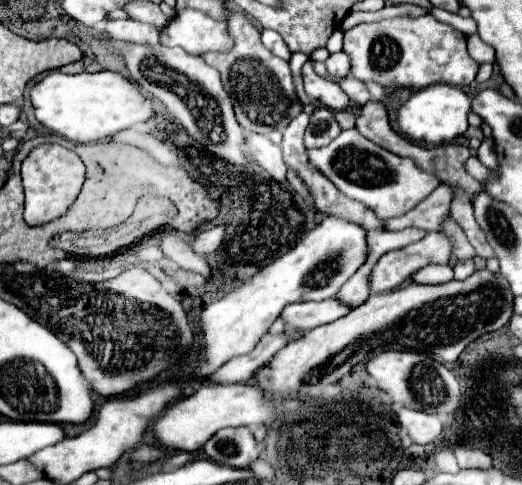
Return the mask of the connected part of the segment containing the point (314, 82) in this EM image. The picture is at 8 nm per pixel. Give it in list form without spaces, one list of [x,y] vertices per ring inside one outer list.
[[[308,60],[302,66],[302,76],[304,76],[304,88],[306,94],[318,102],[322,102],[322,106],[330,108],[330,110],[344,110],[348,108],[348,96],[344,94],[344,90],[336,84],[330,82],[322,76],[318,76],[312,68],[312,60]]]

